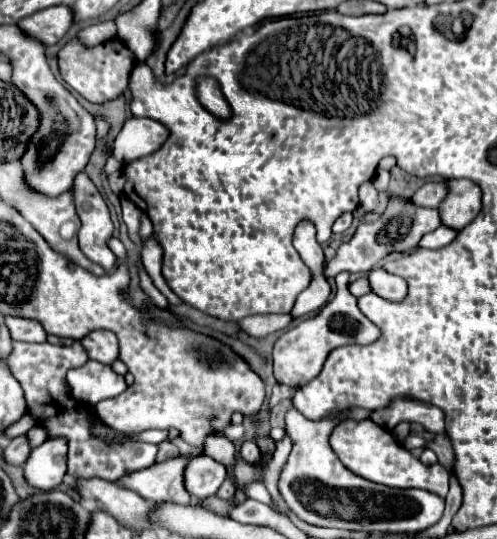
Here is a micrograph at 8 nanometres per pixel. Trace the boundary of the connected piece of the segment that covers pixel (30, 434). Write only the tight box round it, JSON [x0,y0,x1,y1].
[25,426,47,448]

